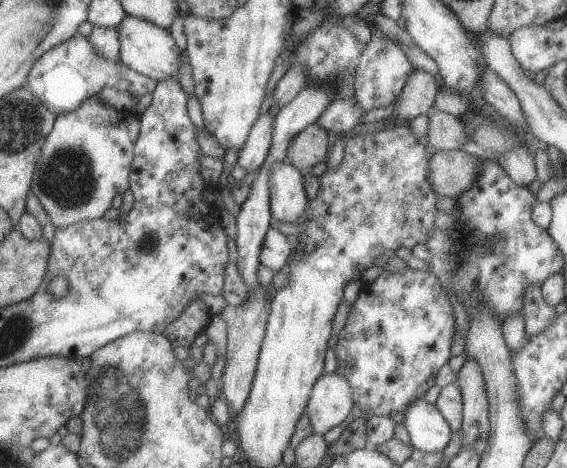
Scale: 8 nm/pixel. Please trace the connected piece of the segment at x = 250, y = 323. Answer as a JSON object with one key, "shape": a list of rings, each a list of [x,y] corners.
{"shape":[[[261,285],[257,286],[240,306],[233,307],[226,304],[221,311],[220,318],[224,321],[227,330],[227,347],[225,350],[225,365],[222,369],[220,387],[222,396],[228,406],[235,412],[241,409],[246,402],[250,385],[255,373],[255,366],[259,355],[259,348],[264,336],[267,316],[264,306],[266,306],[267,290]]]}

